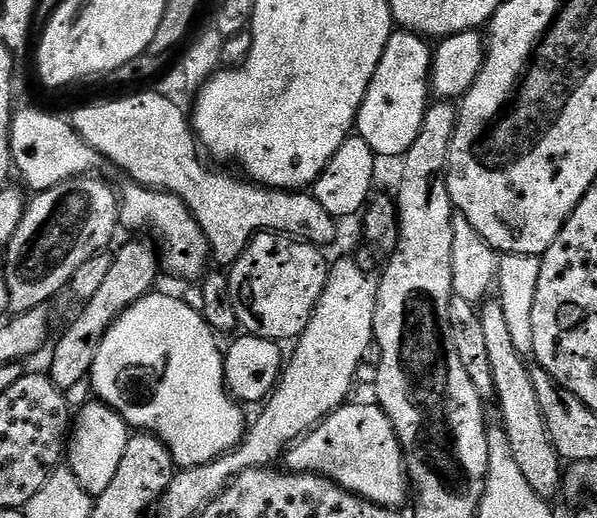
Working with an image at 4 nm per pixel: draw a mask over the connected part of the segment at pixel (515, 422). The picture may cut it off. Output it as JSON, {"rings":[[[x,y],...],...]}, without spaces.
{"rings":[[[490,301],[481,303],[478,315],[480,324],[484,328],[488,360],[492,363],[496,407],[501,413],[503,428],[507,432],[505,445],[512,448],[512,460],[516,460],[524,480],[532,484],[532,488],[541,498],[554,500],[562,490],[562,482],[564,486],[564,462],[559,458],[552,444],[548,424],[544,424],[544,412],[540,412],[540,402],[536,400],[536,386],[530,375],[531,367],[526,366],[527,359],[513,343],[505,308],[501,301]]]}

